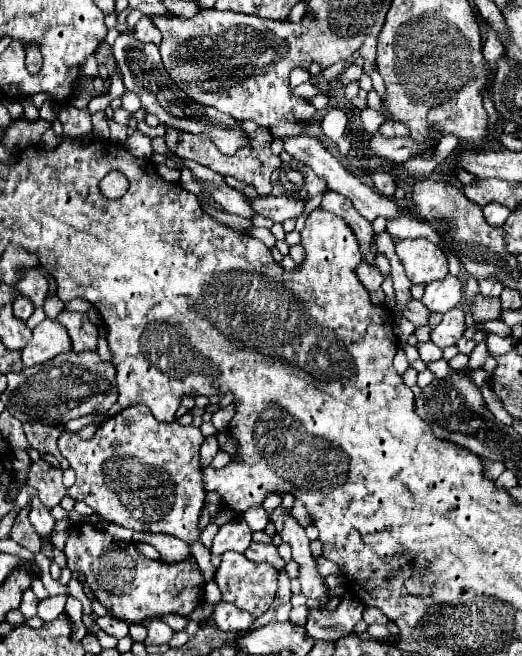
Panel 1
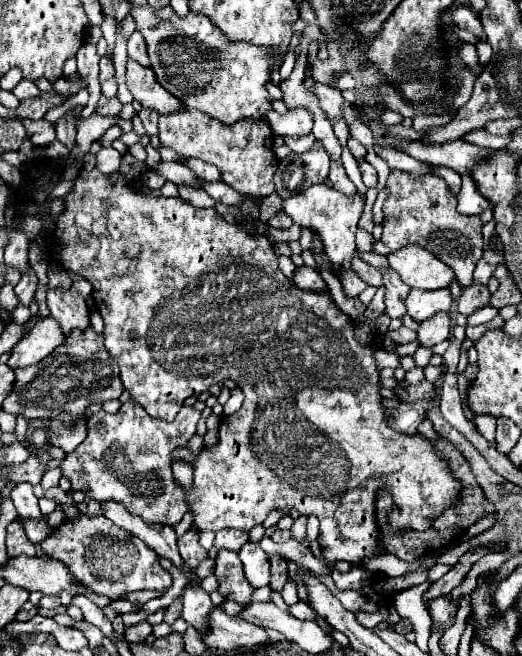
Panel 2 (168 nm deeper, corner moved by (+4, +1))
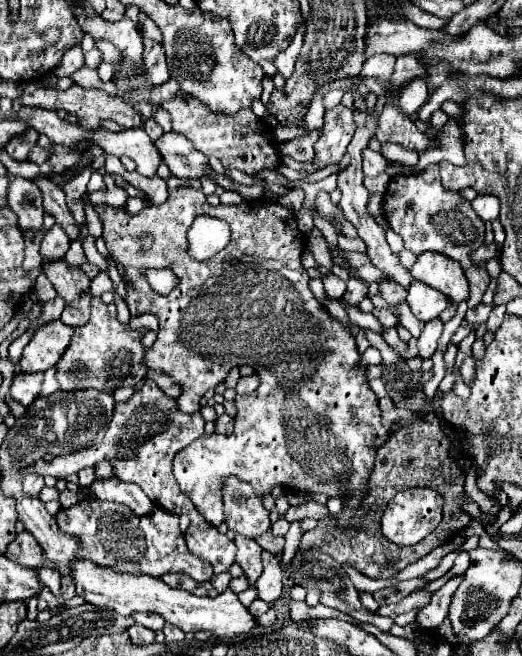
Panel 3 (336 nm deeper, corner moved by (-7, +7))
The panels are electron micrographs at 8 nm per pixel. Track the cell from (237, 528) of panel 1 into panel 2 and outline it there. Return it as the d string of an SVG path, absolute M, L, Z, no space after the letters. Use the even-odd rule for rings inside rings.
M222 529L216 531L214 547L216 549L230 549L230 551L240 551L240 547L248 541L248 531L244 529Z

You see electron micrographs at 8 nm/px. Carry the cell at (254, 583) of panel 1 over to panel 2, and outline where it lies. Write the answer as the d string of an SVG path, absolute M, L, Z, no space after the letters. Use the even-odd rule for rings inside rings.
M228 549L218 551L214 575L218 579L218 593L222 597L236 601L240 605L250 603L254 589L248 585L248 579L242 571L242 563L236 551L228 551Z

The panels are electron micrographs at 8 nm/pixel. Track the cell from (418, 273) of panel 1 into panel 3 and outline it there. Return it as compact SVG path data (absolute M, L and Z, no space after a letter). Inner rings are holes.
M441 253L419 255L417 263L411 269L411 275L413 279L441 291L453 305L459 305L469 297L467 279L461 265L457 261L451 261L451 257L443 257Z

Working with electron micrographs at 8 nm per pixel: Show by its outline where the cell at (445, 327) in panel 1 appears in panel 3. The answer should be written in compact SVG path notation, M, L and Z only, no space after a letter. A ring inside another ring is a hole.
M441 319L425 323L425 329L419 335L419 345L417 345L421 359L431 359L433 357L433 353L437 351L437 341L441 337L441 331L443 331L443 321Z

